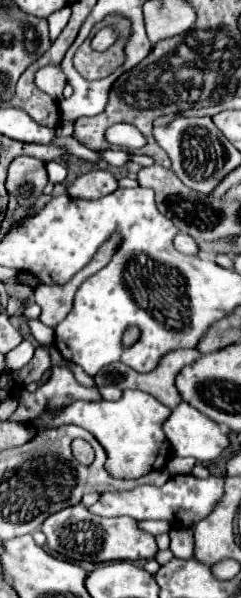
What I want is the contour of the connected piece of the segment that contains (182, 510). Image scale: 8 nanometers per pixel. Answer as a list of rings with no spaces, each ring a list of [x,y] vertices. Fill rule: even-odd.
[[[184,474],[184,476],[180,476],[180,482],[182,478],[184,478],[184,488],[178,486],[178,476],[172,476],[162,488],[140,486],[130,492],[102,494],[100,500],[96,504],[92,504],[88,510],[98,516],[130,516],[134,520],[164,520],[172,528],[194,528],[204,516],[208,516],[212,512],[218,498],[222,498],[224,480],[216,478],[216,476],[202,480],[192,474]]]

